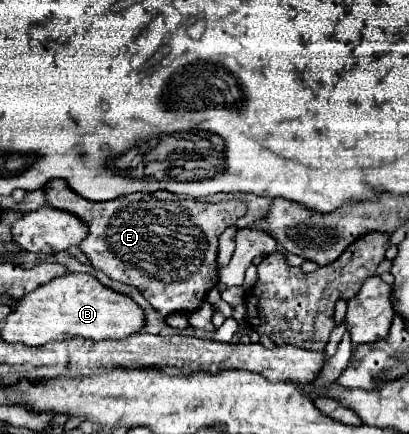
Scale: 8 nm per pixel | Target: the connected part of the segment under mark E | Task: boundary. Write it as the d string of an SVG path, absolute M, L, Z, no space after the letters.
M64 179L50 181L46 187L46 197L52 207L70 211L88 225L90 233L80 243L80 249L90 257L92 265L116 281L136 285L144 293L144 297L152 303L152 307L160 311L160 315L170 315L178 311L190 313L200 307L204 295L218 283L218 271L216 271L218 237L224 233L224 229L232 227L246 209L240 201L202 203L196 199L180 199L168 191L134 193L128 197L112 199L108 203L96 203L90 199L82 199L76 191L68 187Z

